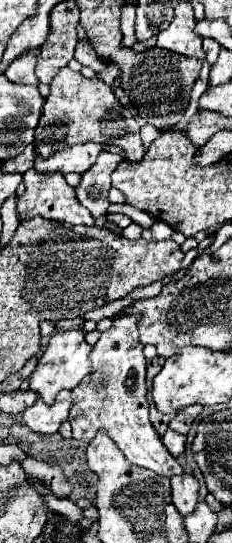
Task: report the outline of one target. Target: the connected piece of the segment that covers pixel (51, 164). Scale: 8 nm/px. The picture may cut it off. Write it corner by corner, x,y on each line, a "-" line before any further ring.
85,143
85,145
73,145
61,153
55,153
49,159
35,157
35,169
41,173
85,173
91,165
97,161
99,153
103,151
103,145
97,143

